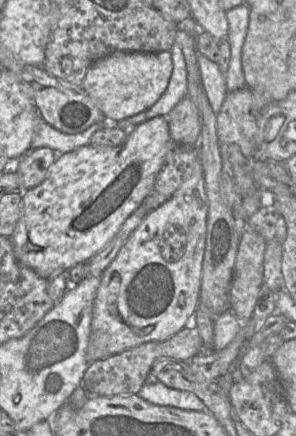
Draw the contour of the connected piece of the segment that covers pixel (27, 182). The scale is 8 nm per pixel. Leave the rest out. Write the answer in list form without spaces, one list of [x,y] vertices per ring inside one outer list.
[[[50,148],[30,150],[19,159],[17,173],[20,179],[21,191],[26,191],[40,185],[48,175],[55,160],[63,155]]]

